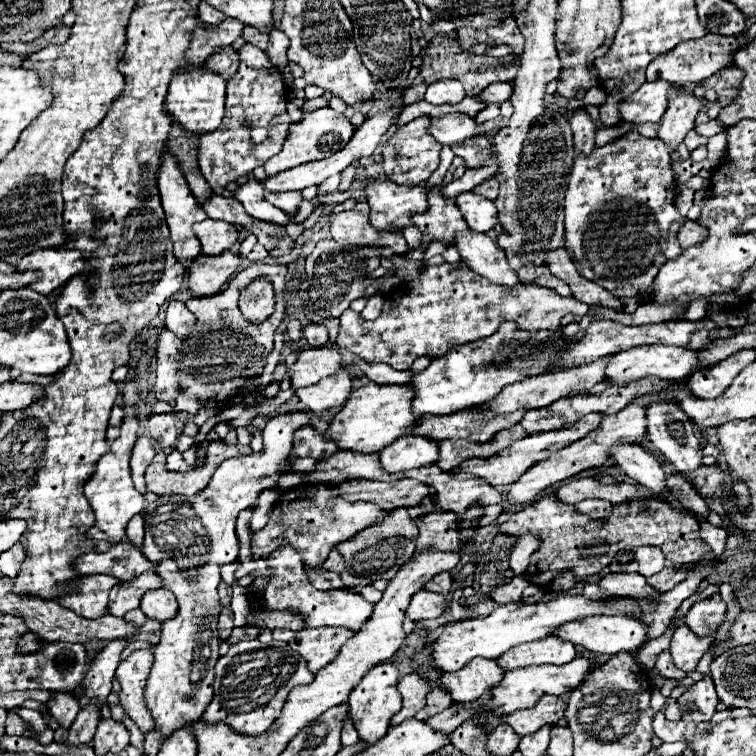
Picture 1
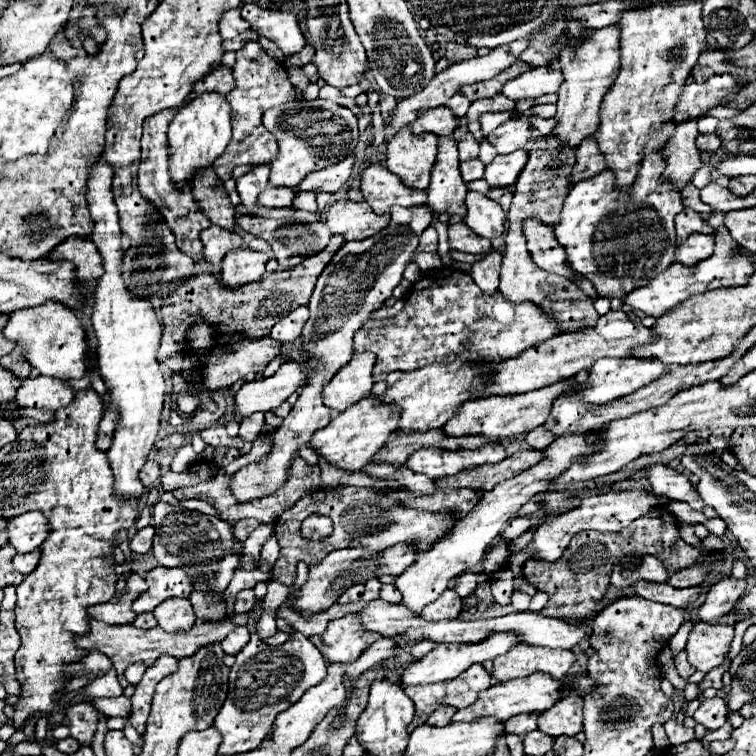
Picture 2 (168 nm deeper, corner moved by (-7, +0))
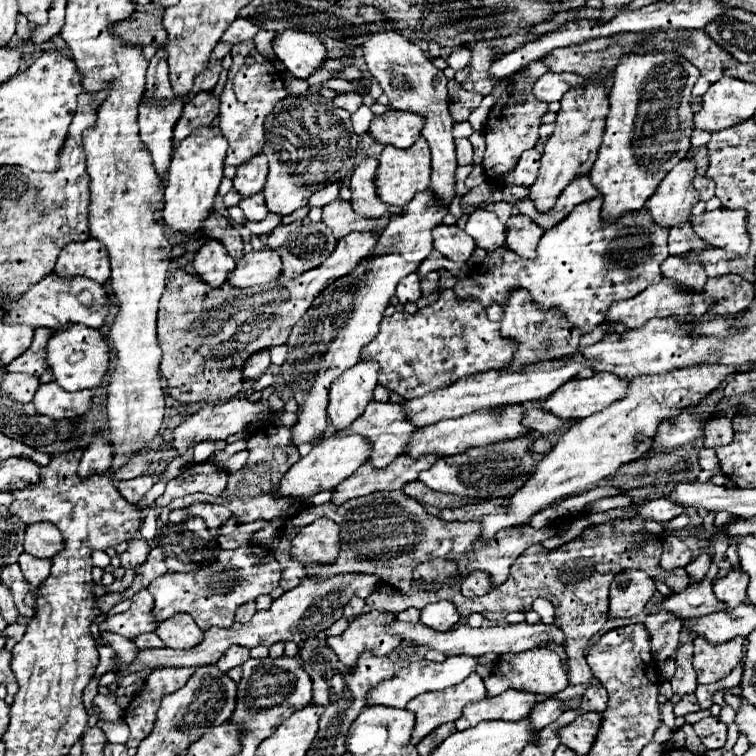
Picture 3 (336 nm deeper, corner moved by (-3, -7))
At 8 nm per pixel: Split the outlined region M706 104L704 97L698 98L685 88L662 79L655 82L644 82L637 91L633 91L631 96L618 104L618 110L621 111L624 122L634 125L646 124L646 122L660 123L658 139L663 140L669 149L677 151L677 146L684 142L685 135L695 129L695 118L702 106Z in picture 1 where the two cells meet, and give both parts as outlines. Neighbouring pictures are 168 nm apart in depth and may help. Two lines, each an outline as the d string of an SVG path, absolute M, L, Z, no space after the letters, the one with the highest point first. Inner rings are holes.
M667 80L644 82L637 91L618 104L624 122L631 124L660 123L669 107L670 89L680 89Z
M683 87L670 89L669 107L661 118L658 139L663 140L669 149L677 151L685 135L695 129L695 118L706 104L704 97L698 98Z

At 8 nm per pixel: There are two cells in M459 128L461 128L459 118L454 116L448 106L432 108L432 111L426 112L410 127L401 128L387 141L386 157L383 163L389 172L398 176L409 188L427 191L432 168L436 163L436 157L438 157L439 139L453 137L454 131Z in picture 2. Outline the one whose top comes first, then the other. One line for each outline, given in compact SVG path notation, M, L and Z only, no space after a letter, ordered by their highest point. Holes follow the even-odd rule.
M446 105L432 108L410 126L411 132L416 135L432 133L439 138L453 137L454 131L459 128L459 118Z
M410 127L401 128L387 141L383 161L389 172L406 186L427 191L436 157L439 137L432 133L416 135Z

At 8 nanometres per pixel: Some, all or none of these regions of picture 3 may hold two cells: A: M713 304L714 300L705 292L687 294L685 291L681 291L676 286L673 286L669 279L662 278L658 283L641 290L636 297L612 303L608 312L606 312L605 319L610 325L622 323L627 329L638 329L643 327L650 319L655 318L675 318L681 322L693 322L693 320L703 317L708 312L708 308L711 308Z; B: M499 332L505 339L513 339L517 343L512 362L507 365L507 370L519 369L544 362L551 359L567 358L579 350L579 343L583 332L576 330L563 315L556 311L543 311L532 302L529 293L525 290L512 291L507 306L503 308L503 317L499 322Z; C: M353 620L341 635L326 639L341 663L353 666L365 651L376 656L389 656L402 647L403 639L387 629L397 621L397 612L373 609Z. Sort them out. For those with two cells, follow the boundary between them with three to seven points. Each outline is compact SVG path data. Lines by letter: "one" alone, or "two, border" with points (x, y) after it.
A: one
B: one
C: one

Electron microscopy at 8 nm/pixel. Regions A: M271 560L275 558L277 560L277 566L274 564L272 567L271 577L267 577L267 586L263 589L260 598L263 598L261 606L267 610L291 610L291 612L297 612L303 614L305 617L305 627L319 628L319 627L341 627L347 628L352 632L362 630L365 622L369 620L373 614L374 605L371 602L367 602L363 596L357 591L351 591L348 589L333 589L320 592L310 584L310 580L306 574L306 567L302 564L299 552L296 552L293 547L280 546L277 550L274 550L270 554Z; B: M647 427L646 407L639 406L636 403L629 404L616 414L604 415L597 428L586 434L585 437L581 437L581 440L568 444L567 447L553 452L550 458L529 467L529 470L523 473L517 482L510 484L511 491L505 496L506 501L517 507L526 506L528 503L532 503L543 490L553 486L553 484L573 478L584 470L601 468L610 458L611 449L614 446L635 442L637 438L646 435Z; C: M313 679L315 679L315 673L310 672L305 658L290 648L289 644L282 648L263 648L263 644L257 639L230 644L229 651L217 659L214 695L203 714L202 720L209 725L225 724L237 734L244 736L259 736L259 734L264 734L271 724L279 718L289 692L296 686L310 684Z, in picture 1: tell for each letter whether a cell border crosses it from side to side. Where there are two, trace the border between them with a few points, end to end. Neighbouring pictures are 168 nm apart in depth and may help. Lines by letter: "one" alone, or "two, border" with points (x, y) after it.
A: one
B: one
C: one

